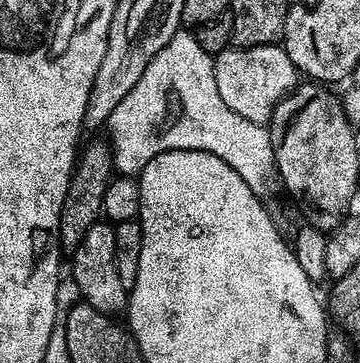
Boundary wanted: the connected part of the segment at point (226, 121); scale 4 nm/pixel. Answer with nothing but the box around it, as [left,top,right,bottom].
[105,28,275,195]

